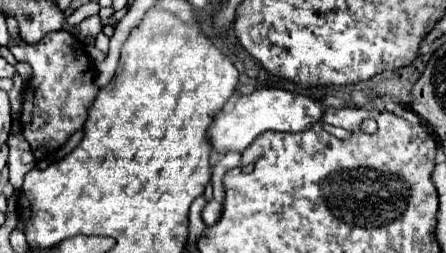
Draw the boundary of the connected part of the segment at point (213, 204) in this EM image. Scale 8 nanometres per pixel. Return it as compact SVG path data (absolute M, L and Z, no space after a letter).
M211 199L207 205L205 205L205 209L201 211L201 219L203 219L203 223L209 227L209 225L213 225L217 219L219 219L219 215L221 215L221 203L217 203L215 199Z

